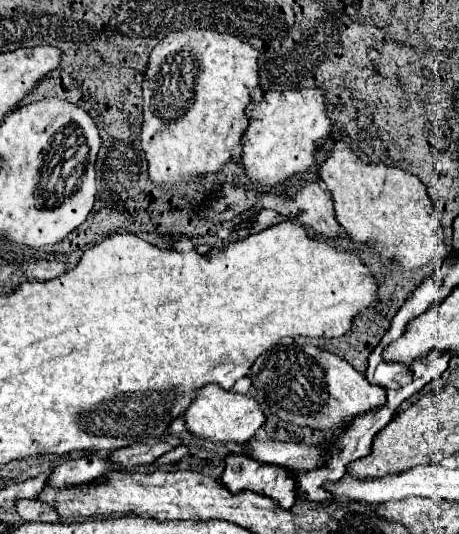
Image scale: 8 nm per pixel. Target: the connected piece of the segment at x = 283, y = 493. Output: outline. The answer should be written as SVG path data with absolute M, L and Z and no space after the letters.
M230 453L226 457L222 481L232 493L254 491L268 495L284 509L290 509L296 501L296 479L292 469L252 461L252 457L244 457L244 453Z

